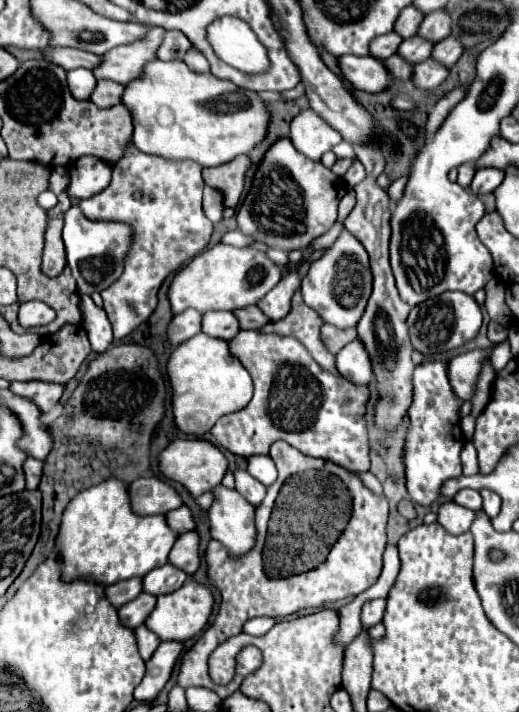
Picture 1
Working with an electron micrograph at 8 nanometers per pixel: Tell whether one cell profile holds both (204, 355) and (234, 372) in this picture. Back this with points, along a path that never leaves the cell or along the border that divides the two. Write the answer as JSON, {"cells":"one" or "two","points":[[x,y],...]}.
{"cells":"one","points":[[219,366]]}

